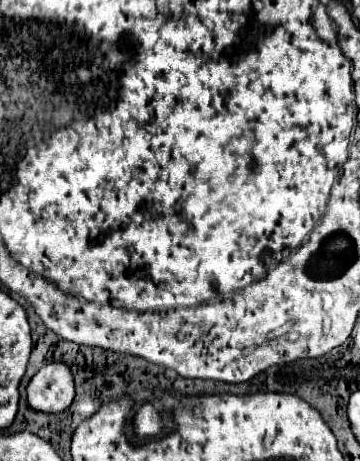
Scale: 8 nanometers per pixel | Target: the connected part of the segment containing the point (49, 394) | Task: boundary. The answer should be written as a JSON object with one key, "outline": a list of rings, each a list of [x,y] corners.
{"outline":[[[64,363],[42,367],[28,383],[28,405],[42,413],[62,413],[74,399],[74,379]]]}

